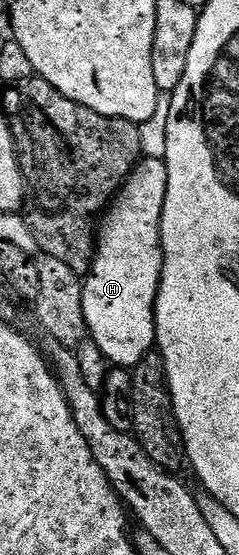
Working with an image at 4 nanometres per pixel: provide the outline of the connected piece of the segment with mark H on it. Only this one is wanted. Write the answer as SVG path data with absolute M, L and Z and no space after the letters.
M143 158L130 171L122 189L114 197L108 211L101 217L96 232L94 263L84 277L84 318L89 339L100 346L111 365L133 369L156 344L154 307L162 281L162 215L168 194L168 170L165 160Z

